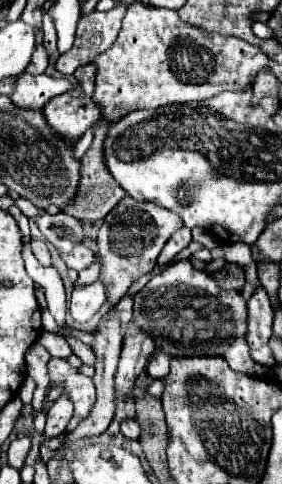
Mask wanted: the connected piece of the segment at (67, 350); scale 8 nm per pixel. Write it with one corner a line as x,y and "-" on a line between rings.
42,332
40,334
40,338
38,338
38,342
52,354
52,356
58,356
58,358
68,358
68,356
72,356
74,352
72,352
72,348
70,348
70,344
62,338
62,336
58,336
58,334
50,334
50,332

